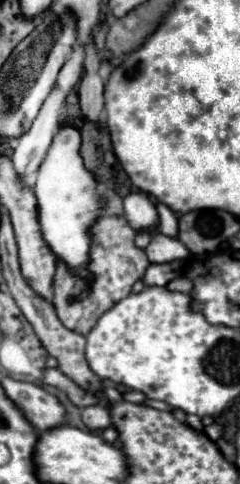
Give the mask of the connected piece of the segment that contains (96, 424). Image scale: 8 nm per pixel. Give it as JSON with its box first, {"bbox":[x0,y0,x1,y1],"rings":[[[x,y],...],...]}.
{"bbox":[81,405,111,431],"rings":[[[91,405],[91,407],[83,409],[81,419],[91,431],[103,431],[103,429],[107,429],[111,425],[109,411],[103,405]]]}

